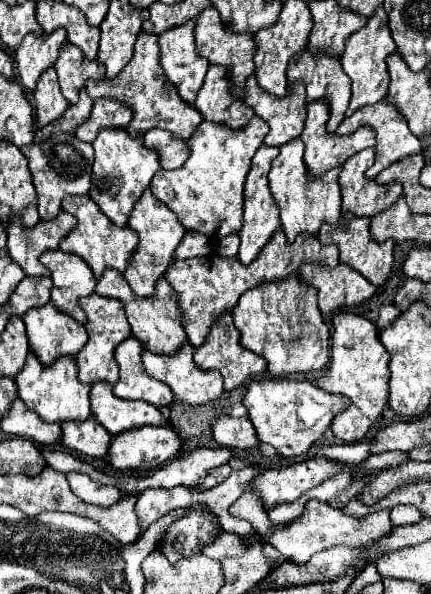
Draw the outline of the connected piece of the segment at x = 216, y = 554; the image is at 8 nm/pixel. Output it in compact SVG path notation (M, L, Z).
M218 532L214 542L206 544L202 552L208 558L216 558L216 560L222 560L224 556L236 556L236 552L240 552L240 536L230 532Z

